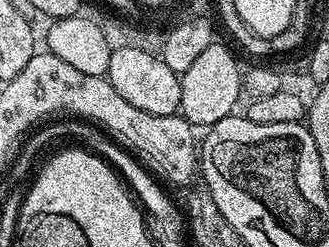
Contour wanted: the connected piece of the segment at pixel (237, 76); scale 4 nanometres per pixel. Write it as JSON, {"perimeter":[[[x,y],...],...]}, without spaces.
{"perimeter":[[[215,40],[211,46],[204,48],[204,53],[180,75],[180,113],[191,126],[209,128],[220,120],[235,113],[234,105],[244,94],[244,70],[238,67],[234,54],[222,43]]]}

